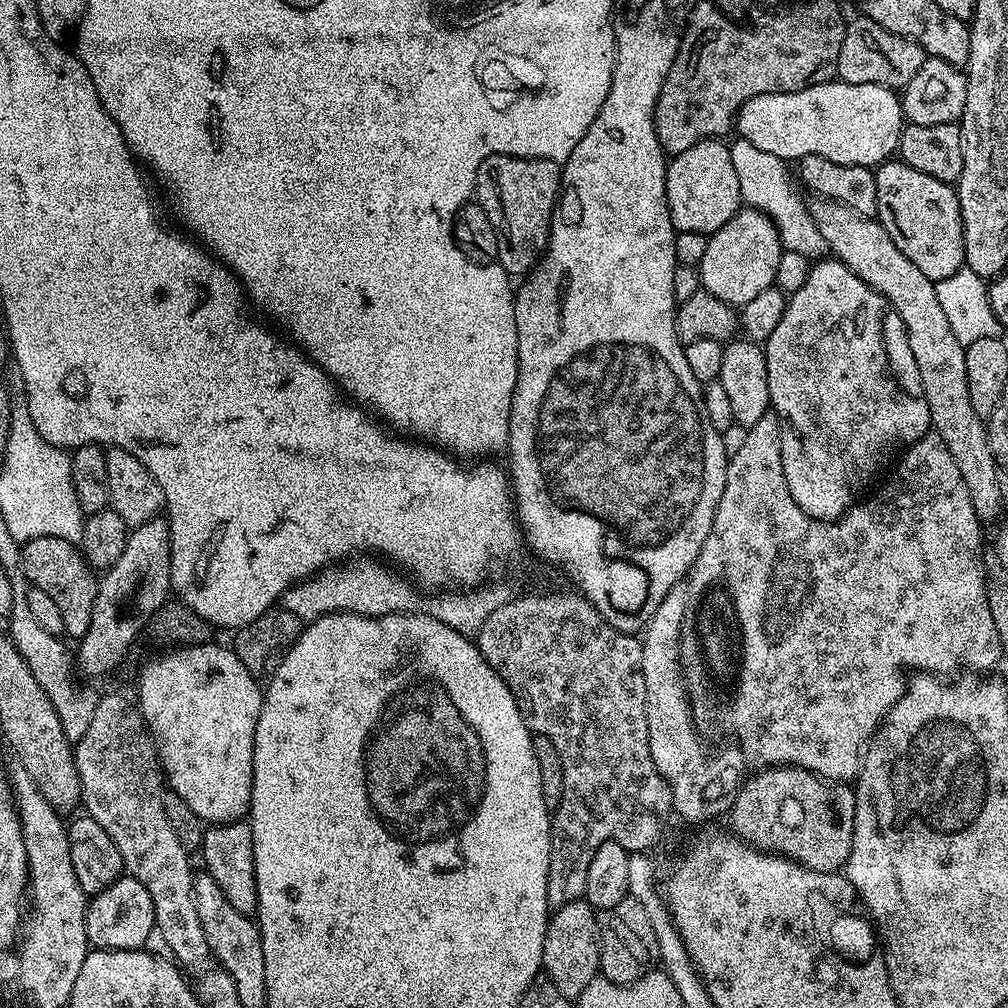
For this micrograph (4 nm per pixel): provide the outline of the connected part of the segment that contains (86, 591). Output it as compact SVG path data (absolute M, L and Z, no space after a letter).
M34 538L23 545L20 567L24 569L31 587L46 590L46 594L54 598L54 603L62 614L65 637L79 638L86 634L86 630L90 630L98 576L88 567L88 561L77 545L62 538Z

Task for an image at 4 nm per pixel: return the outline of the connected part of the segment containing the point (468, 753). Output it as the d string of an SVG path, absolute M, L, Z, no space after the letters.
M416 690L405 691L399 697L396 713L375 729L366 749L368 797L373 813L393 836L409 844L426 844L455 833L475 813L480 795L484 793L484 747L444 691L412 691Z

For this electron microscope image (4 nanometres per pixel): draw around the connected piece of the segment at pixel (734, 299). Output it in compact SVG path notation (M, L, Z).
M741 207L722 230L708 237L706 254L698 266L700 287L722 302L742 306L775 285L781 253L780 235L772 219L756 208Z

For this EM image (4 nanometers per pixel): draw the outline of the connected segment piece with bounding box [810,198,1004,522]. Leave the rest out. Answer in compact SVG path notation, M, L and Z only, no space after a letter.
M819 198L811 201L810 211L818 226L818 234L826 238L829 253L858 274L866 286L886 298L889 308L898 314L898 318L902 318L910 351L914 353L914 362L918 362L932 428L940 435L942 442L946 442L946 450L950 450L958 471L962 473L962 482L966 482L966 490L970 490L970 502L974 502L976 517L981 522L995 521L1001 515L1000 507L1004 504L1004 492L1000 489L1002 472L990 450L985 417L974 414L974 406L970 403L965 346L958 342L938 302L935 283L926 278L926 274L922 274L922 270L918 270L918 266L914 266L914 262L910 262L898 246L894 246L894 238L886 234L879 220L858 214L845 204Z

